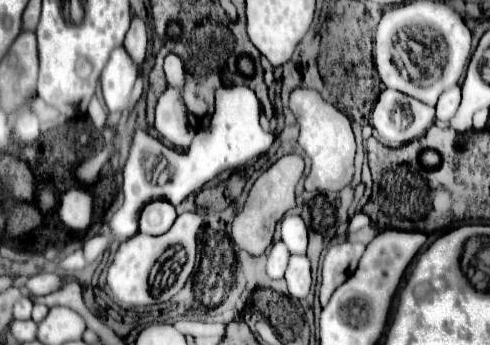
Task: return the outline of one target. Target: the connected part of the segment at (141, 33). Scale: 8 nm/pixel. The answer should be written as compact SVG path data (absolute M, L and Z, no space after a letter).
M133 17L131 29L127 31L123 47L127 49L127 53L133 59L133 63L137 67L141 67L143 61L145 61L145 49L147 49L147 29L145 29L145 23L141 19Z

